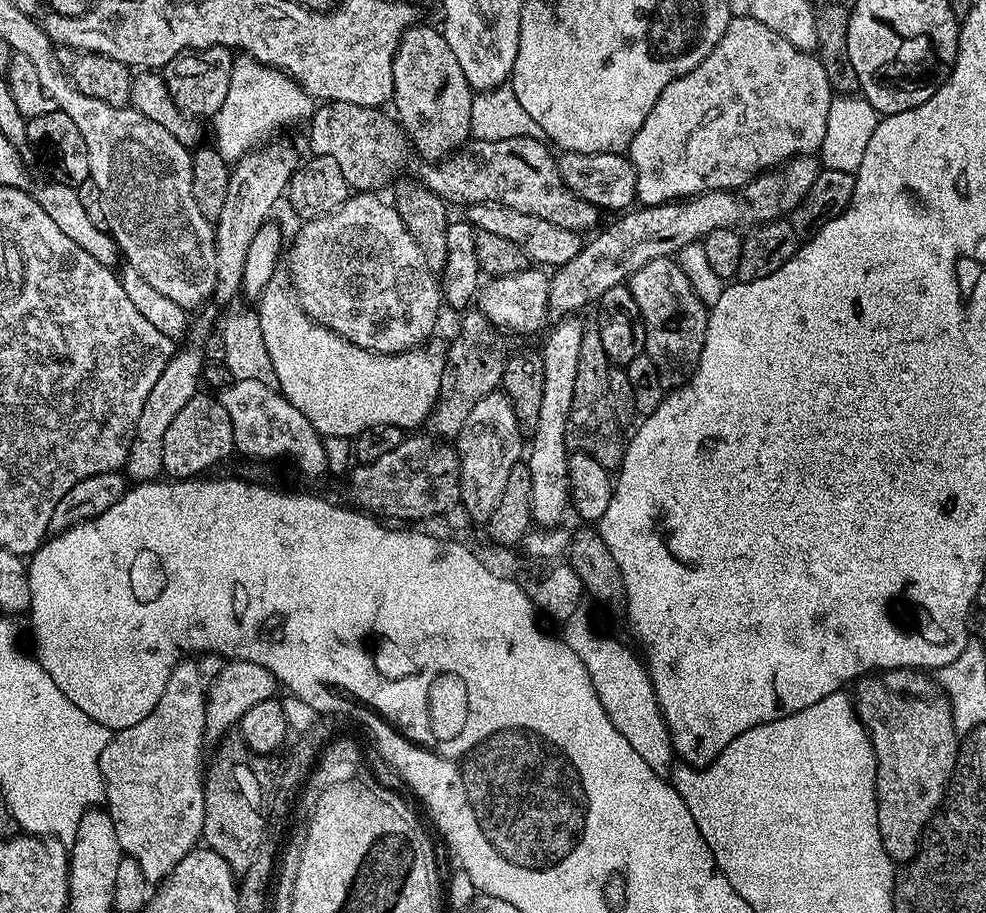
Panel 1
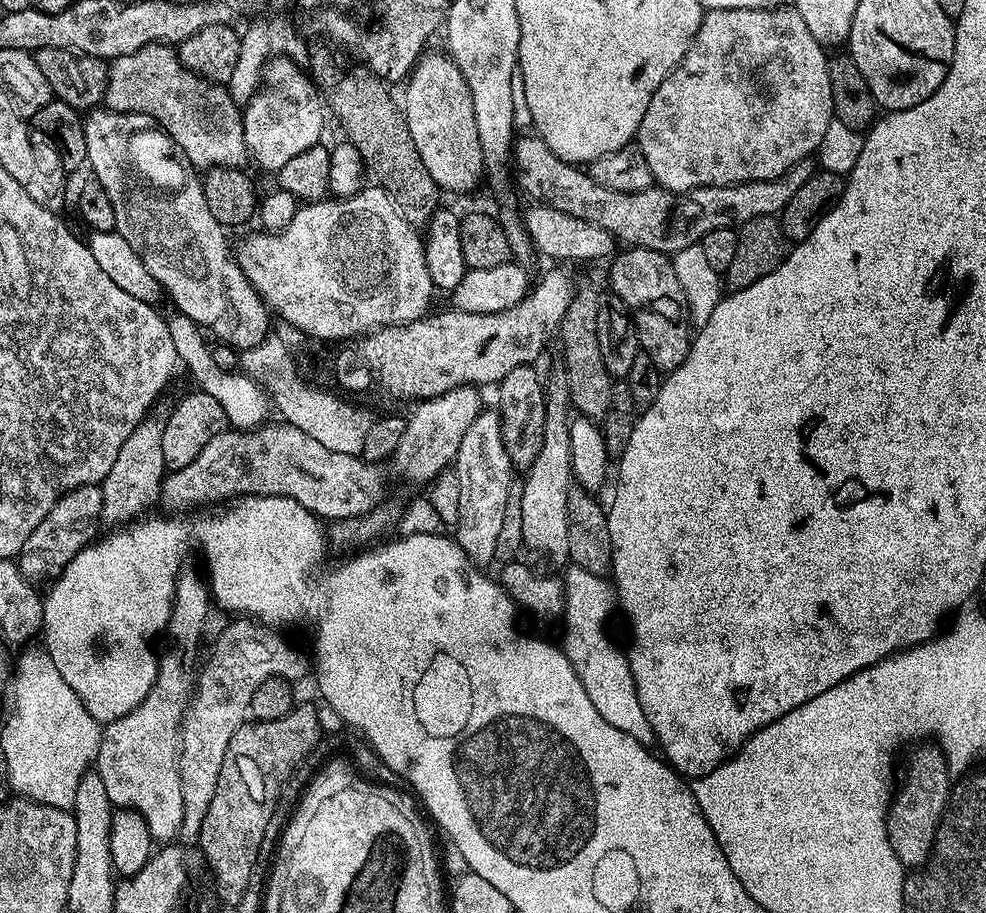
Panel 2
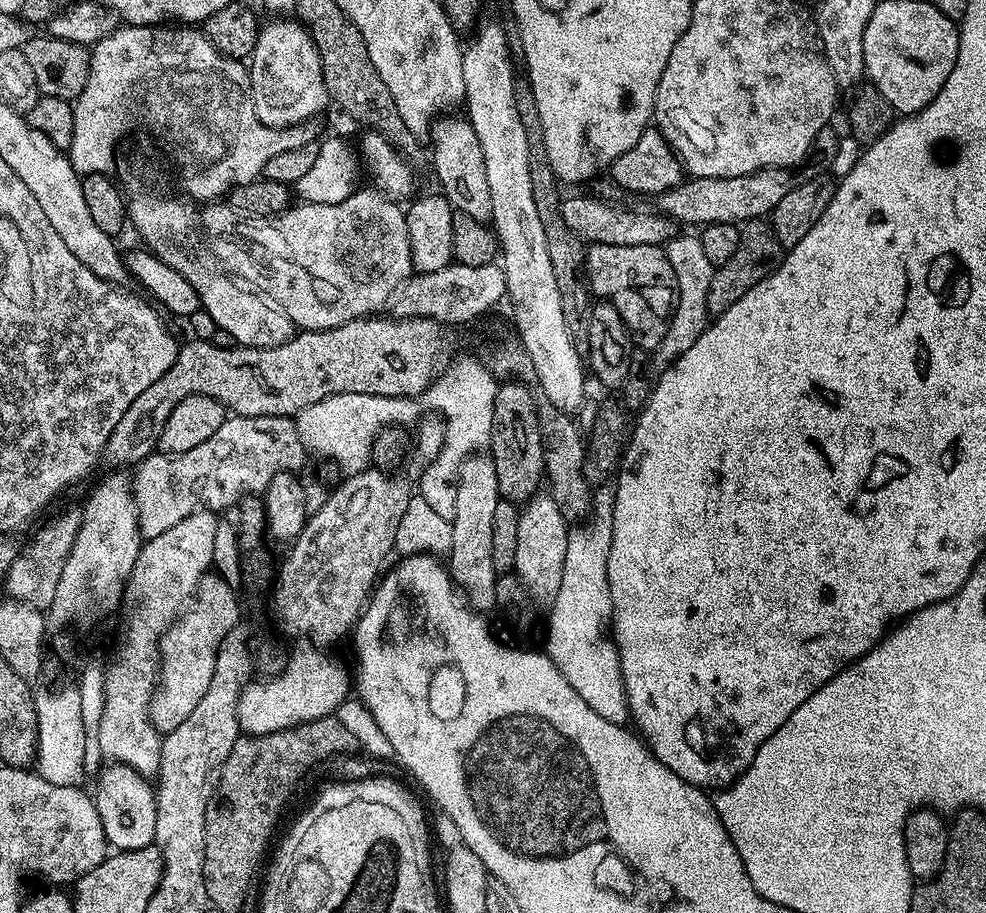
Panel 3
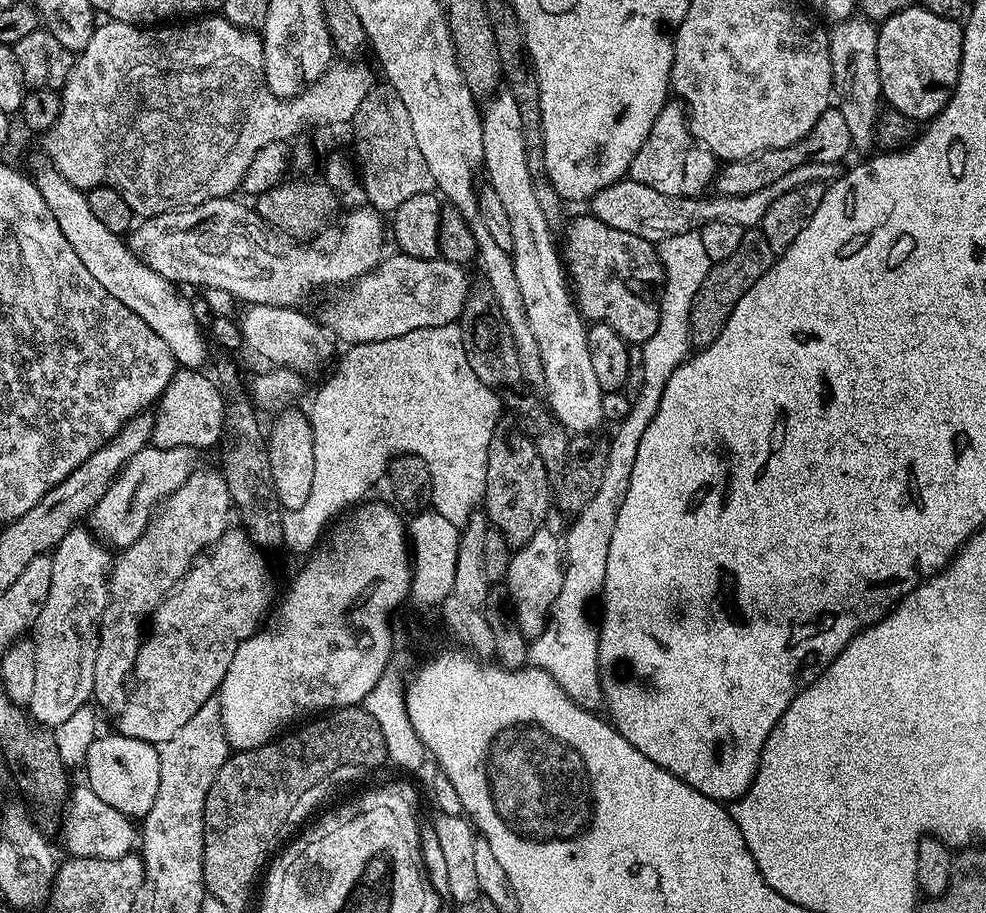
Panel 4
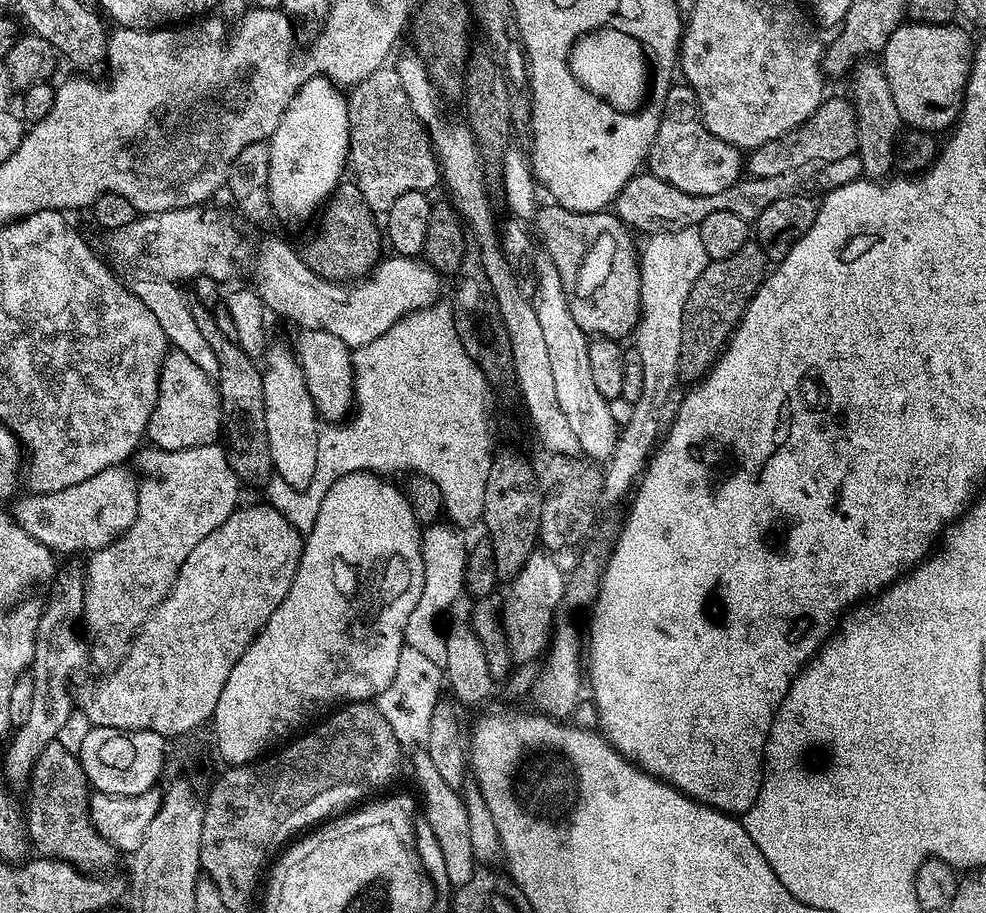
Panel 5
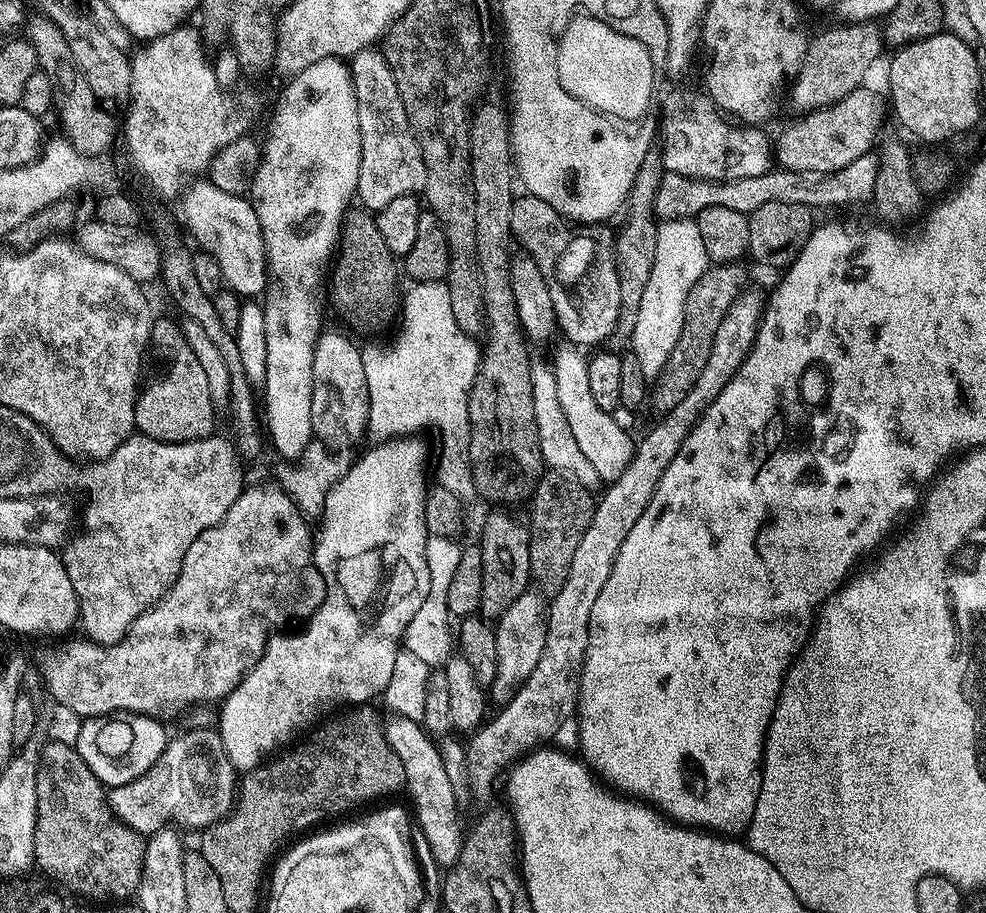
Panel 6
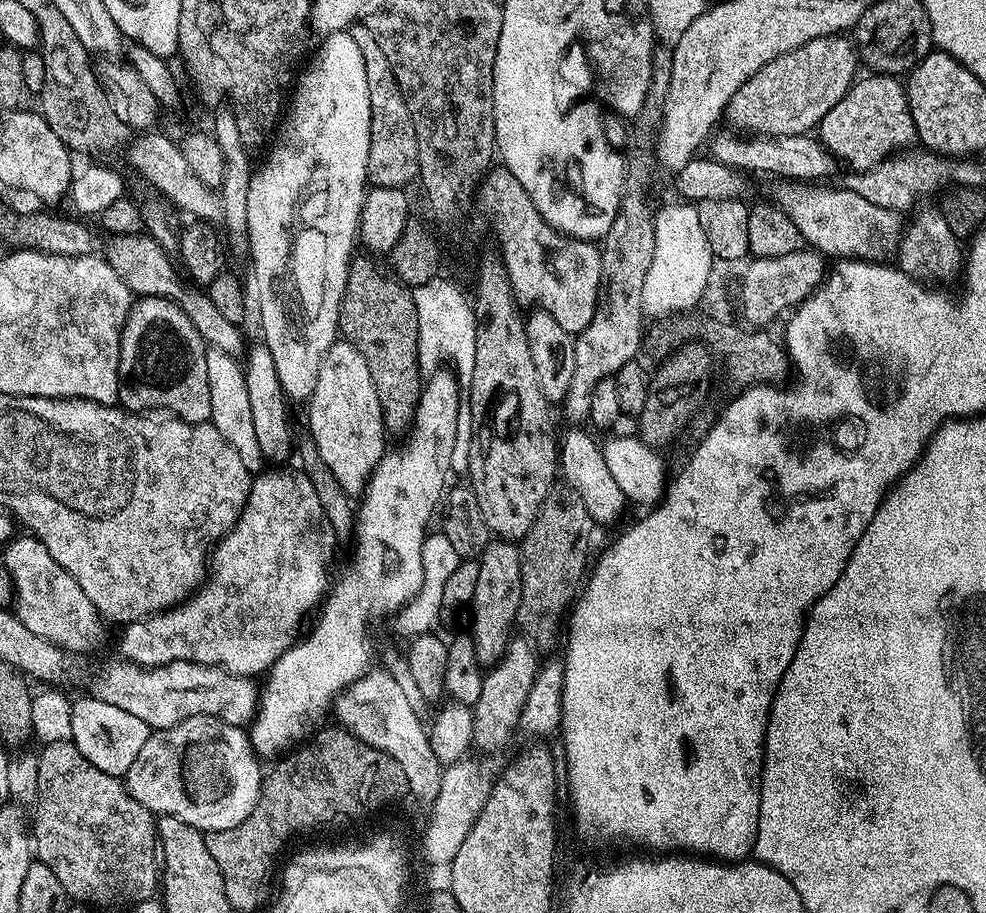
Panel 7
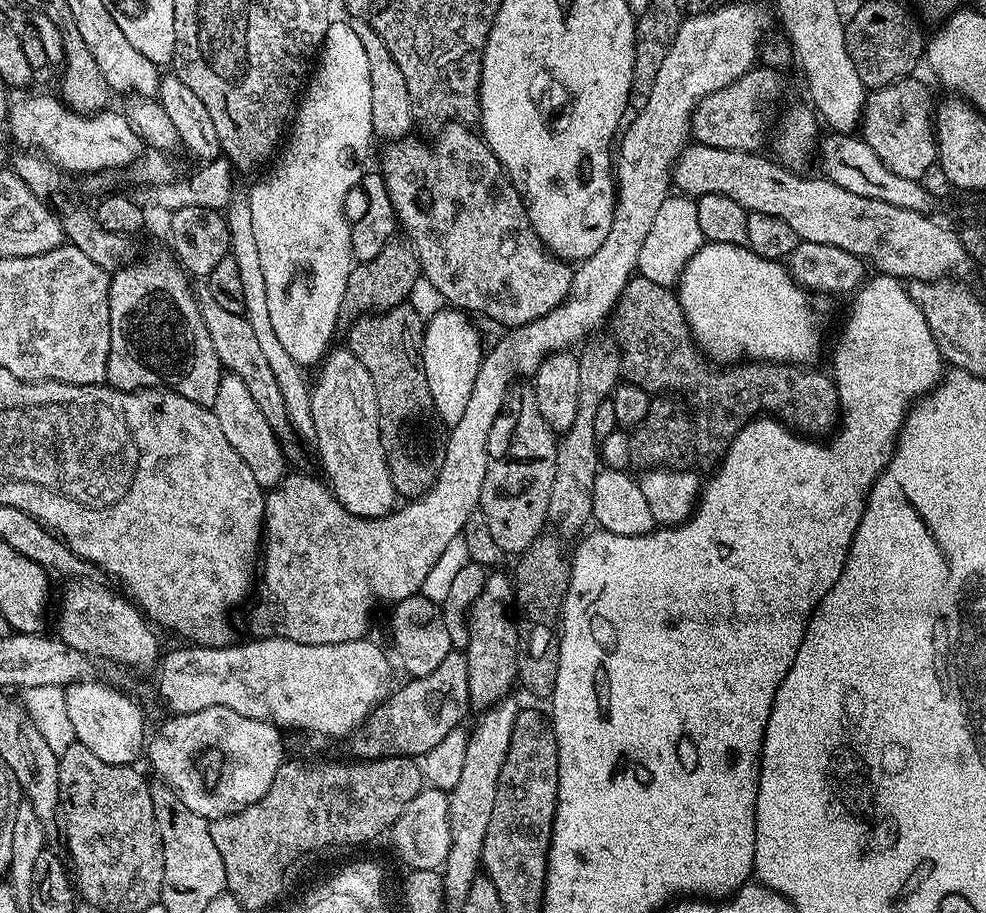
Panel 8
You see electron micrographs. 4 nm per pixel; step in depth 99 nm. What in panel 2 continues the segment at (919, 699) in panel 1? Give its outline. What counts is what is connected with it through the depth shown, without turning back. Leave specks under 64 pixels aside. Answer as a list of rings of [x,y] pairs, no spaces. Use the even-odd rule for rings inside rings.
[[[939,747],[917,750],[916,757],[908,768],[908,781],[901,792],[899,789],[888,814],[890,846],[894,846],[894,854],[898,854],[898,862],[905,869],[920,870],[928,863],[932,844],[936,841],[936,827],[940,825],[944,809],[948,807],[950,791],[948,775],[950,775],[948,757]]]

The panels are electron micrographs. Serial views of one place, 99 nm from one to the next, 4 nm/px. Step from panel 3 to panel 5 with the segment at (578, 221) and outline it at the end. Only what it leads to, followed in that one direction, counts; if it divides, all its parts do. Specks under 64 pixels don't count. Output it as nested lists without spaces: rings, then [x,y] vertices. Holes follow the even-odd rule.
[[[855,154],[838,158],[834,162],[811,160],[802,166],[794,166],[794,170],[782,170],[782,174],[774,174],[771,178],[741,178],[722,190],[722,194],[686,194],[678,190],[678,186],[670,186],[670,182],[662,182],[657,176],[637,174],[630,182],[621,184],[620,193],[614,201],[614,214],[621,224],[643,234],[651,234],[661,226],[668,230],[699,226],[702,218],[718,210],[726,210],[730,214],[738,214],[738,218],[755,222],[762,210],[766,210],[770,202],[778,202],[778,198],[833,192],[838,190],[838,186],[861,179],[861,176],[860,158]]]

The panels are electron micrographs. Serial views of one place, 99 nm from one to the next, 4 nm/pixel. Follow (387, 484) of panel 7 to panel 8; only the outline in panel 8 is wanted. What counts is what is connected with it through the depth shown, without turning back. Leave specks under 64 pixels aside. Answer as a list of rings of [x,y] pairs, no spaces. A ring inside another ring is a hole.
[[[451,306],[432,316],[424,329],[424,369],[426,382],[430,382],[430,398],[436,407],[439,423],[444,426],[457,424],[470,402],[470,390],[474,390],[476,371],[480,369],[482,348],[480,336],[472,325],[473,317]]]

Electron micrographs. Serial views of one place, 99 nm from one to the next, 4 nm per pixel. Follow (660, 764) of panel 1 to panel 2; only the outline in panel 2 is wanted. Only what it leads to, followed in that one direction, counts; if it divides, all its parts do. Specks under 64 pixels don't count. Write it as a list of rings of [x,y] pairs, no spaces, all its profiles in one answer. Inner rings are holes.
[[[572,566],[568,570],[569,572],[563,573],[562,576],[564,581],[564,615],[562,617],[564,641],[562,641],[562,647],[566,658],[570,662],[570,666],[574,666],[574,670],[582,682],[582,690],[586,690],[590,702],[594,702],[595,708],[598,709],[598,714],[602,718],[606,718],[606,722],[610,722],[610,726],[622,730],[622,734],[630,734],[630,738],[634,738],[642,745],[655,745],[656,735],[642,710],[642,702],[638,702],[638,690],[634,686],[634,674],[630,670],[627,651],[623,647],[619,648],[612,641],[611,634],[608,633],[608,615],[611,614],[612,607],[615,609],[618,604],[615,587],[603,575],[588,572],[585,568]]]

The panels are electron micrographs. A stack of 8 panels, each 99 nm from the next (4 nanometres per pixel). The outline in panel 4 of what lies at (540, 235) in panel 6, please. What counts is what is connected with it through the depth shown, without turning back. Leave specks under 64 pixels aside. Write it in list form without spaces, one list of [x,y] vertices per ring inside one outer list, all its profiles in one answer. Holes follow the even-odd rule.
[[[591,214],[571,220],[567,221],[563,229],[565,232],[562,264],[566,269],[567,279],[574,289],[574,303],[580,309],[580,315],[585,321],[605,324],[618,330],[618,334],[629,344],[643,346],[650,338],[650,334],[658,330],[660,321],[660,305],[654,299],[652,284],[661,283],[662,269],[653,241],[638,238],[638,234],[626,234],[626,230],[614,230],[614,226],[606,226],[606,222]]]

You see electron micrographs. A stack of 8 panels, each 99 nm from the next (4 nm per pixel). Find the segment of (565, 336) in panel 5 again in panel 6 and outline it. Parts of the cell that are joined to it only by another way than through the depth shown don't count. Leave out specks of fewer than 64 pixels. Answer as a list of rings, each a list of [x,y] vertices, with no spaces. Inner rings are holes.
[[[564,346],[564,349],[557,354],[556,361],[551,361],[550,367],[554,378],[558,382],[558,398],[562,410],[566,413],[566,422],[570,422],[570,431],[574,433],[574,442],[578,442],[578,450],[582,450],[582,454],[586,454],[586,462],[590,462],[590,466],[594,466],[601,482],[611,482],[620,477],[622,470],[626,470],[634,451],[634,440],[633,437],[628,437],[627,430],[615,420],[617,417],[613,413],[602,410],[594,403],[586,375],[588,361],[585,353],[580,352],[583,351],[579,347]]]

